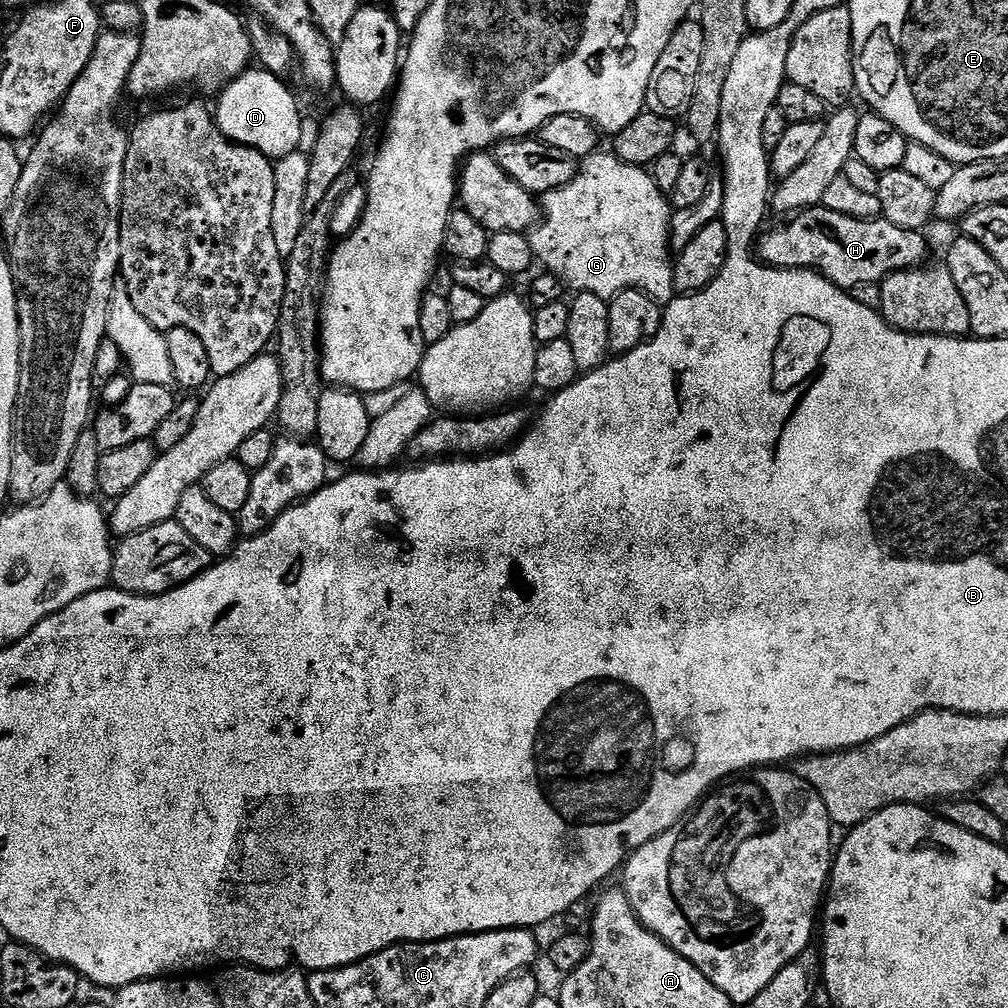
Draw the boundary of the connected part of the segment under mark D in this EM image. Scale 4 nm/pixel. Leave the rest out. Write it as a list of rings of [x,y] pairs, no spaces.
[[[249,70],[237,76],[219,93],[214,119],[221,134],[235,144],[245,144],[273,161],[297,151],[300,140],[300,108],[281,77],[267,70]]]

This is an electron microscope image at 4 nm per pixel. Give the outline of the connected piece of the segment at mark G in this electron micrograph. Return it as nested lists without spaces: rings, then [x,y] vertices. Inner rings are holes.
[[[597,150],[591,156],[583,157],[576,176],[566,186],[555,188],[553,192],[545,192],[542,196],[542,219],[536,227],[531,229],[532,254],[537,261],[545,264],[544,268],[549,273],[563,280],[569,289],[576,292],[589,292],[598,294],[598,298],[609,301],[619,292],[636,288],[646,293],[653,301],[661,306],[666,306],[669,301],[675,299],[676,291],[673,286],[673,261],[671,252],[671,213],[672,208],[669,199],[664,195],[654,182],[651,173],[639,165],[622,163],[615,154],[608,156],[603,150]]]

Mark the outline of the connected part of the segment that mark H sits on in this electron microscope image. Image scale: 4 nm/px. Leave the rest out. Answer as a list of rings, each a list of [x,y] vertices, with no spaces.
[[[817,206],[805,208],[789,220],[792,221],[785,228],[768,228],[759,237],[759,259],[770,268],[813,269],[845,290],[862,282],[880,284],[890,273],[915,268],[929,259],[923,231],[902,230],[902,226],[894,226],[883,218],[859,220]]]

